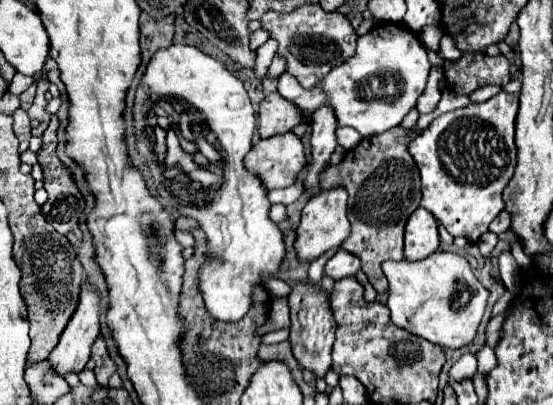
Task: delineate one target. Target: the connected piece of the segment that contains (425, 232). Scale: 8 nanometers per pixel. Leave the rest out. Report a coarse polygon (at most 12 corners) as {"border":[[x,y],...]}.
{"border":[[418,207],[404,233],[404,259],[418,261],[440,245],[438,221]]}

